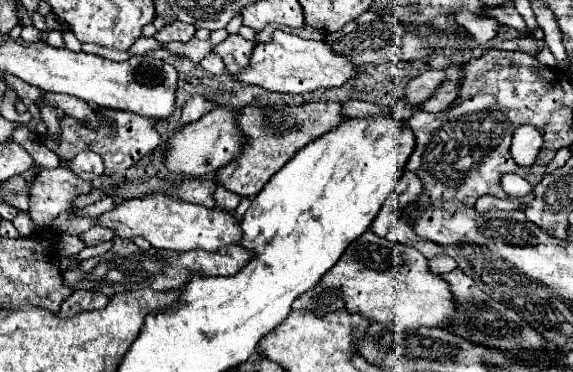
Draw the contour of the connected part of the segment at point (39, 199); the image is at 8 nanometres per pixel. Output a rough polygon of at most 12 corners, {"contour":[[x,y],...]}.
{"contour":[[65,168],[41,170],[33,182],[33,216],[49,222],[71,208],[91,182]]}

